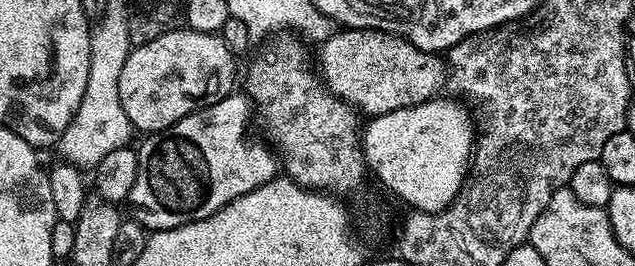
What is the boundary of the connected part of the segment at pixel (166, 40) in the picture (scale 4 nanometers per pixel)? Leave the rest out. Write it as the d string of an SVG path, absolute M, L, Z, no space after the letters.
M188 27L172 28L157 39L143 43L142 46L133 46L129 50L127 63L123 63L123 71L119 75L119 100L123 102L123 111L127 111L127 119L138 134L162 133L179 123L179 119L219 103L219 99L234 92L233 80L239 77L236 64L238 62L220 35L200 33Z

